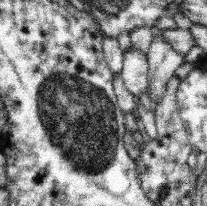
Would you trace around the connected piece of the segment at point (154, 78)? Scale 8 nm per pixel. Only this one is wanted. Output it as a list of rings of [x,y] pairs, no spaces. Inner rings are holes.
[[[156,29],[146,54],[149,62],[149,95],[154,103],[166,87],[170,76],[185,62],[185,56],[173,49],[171,43],[161,34],[163,30]]]

